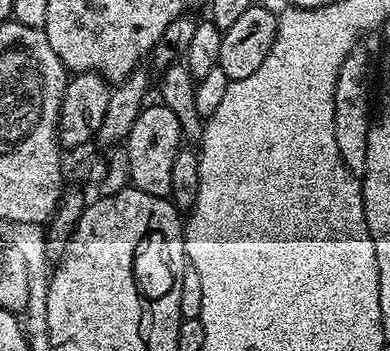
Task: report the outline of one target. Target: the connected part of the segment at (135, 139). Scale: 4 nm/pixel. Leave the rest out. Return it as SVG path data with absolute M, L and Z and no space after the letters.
M164 103L152 104L143 107L136 122L132 122L132 130L126 135L124 141L124 151L128 156L130 167L129 181L142 193L152 194L154 197L169 197L172 162L176 162L176 154L178 149L183 147L184 137L180 118L176 118L176 114L172 114L172 110L168 110L168 106Z

